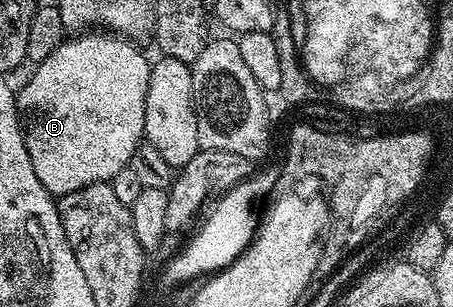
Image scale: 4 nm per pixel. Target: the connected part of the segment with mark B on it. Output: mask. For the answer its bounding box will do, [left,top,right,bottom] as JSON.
[18,31,150,198]

